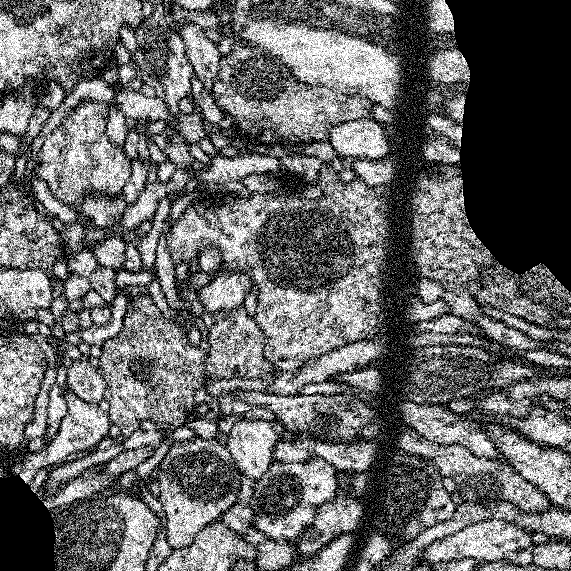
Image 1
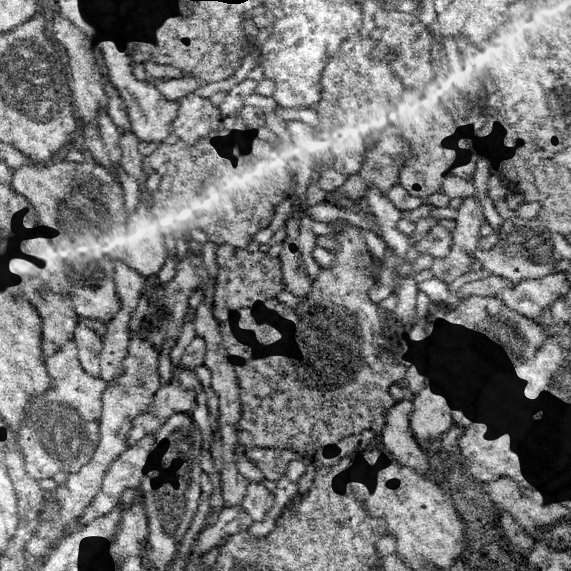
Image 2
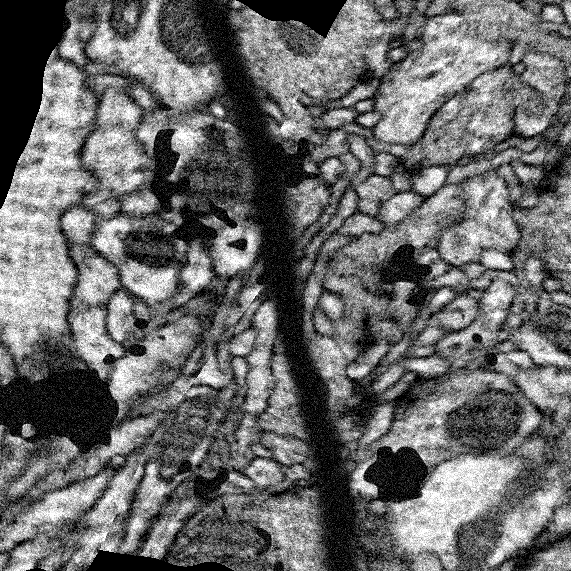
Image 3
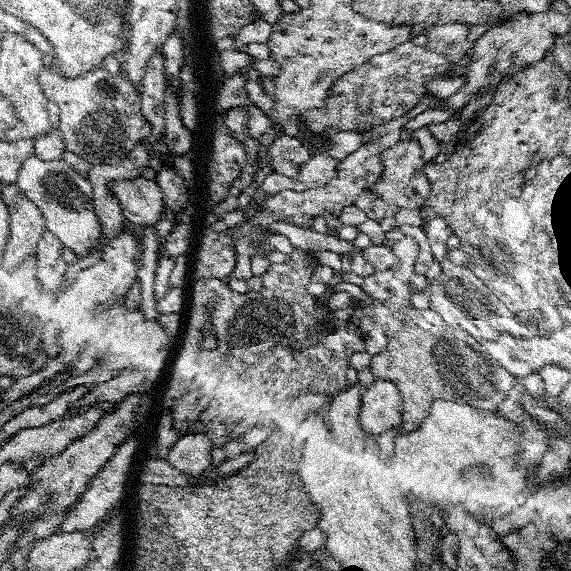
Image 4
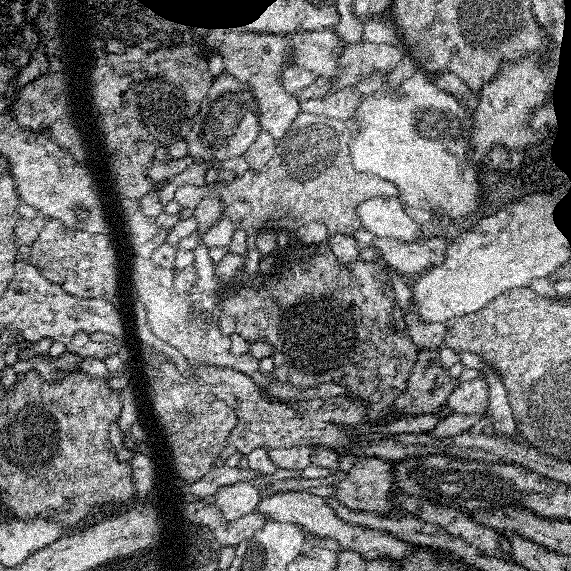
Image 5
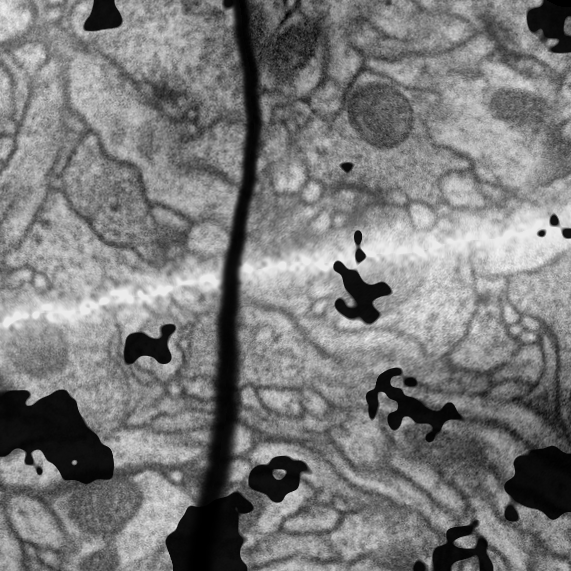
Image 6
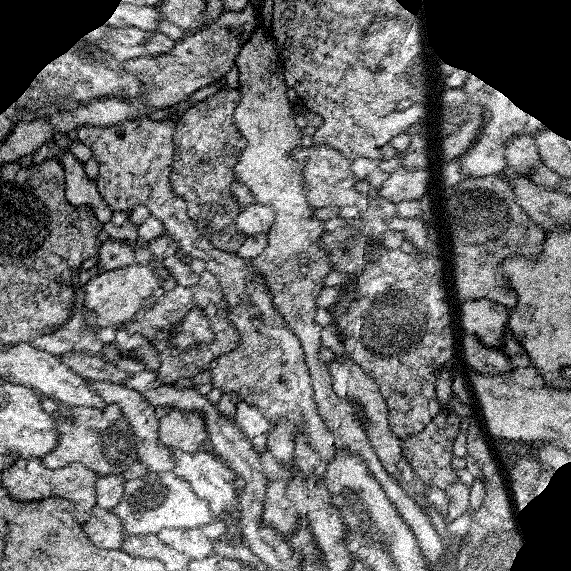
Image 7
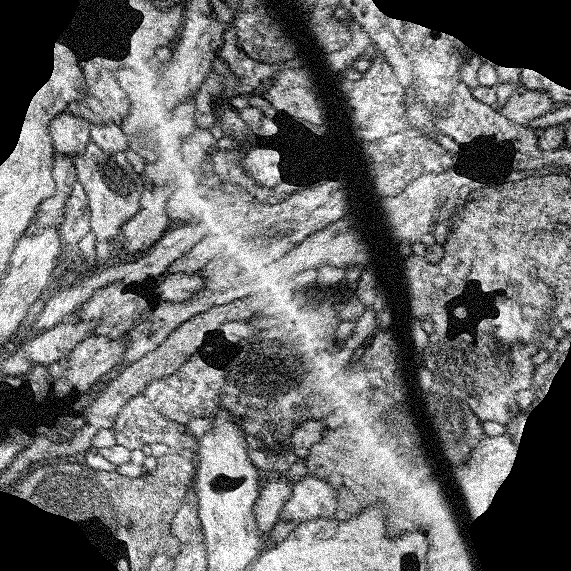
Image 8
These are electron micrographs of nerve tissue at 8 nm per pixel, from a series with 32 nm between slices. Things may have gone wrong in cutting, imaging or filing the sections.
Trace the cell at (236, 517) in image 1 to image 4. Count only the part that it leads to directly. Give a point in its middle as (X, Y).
(49, 147)

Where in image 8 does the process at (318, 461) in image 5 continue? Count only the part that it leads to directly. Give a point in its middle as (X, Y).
(173, 286)

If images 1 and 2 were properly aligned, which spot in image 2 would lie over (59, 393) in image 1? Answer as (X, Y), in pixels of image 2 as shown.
(183, 90)

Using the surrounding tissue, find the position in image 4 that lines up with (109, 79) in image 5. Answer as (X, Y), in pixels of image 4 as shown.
(527, 223)

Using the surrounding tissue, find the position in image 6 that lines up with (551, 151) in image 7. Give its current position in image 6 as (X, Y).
(394, 25)

